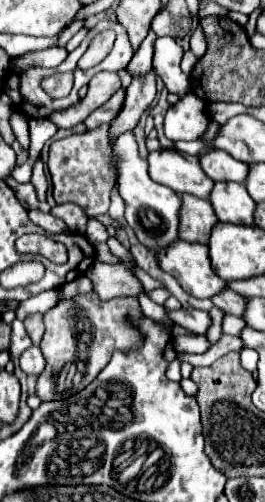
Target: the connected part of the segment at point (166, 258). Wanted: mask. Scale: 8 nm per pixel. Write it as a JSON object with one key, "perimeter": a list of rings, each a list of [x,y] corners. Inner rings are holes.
{"perimeter":[[[180,239],[180,243],[172,243],[168,251],[160,251],[158,263],[186,293],[198,299],[212,299],[228,287],[228,283],[212,271],[206,245]]]}

